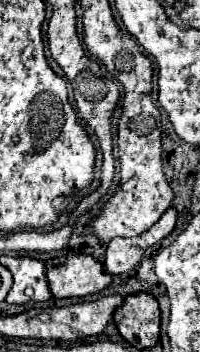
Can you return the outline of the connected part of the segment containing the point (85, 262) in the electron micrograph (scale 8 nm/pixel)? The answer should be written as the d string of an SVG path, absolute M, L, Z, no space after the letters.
M89 254L61 256L47 262L47 280L55 298L81 298L105 290L111 276Z

